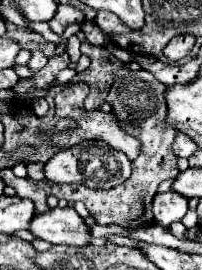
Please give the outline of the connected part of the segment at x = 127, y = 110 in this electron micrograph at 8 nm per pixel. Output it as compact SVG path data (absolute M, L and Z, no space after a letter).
M146 69L128 71L126 77L116 79L112 89L108 91L106 101L112 105L112 111L116 113L122 129L126 133L138 137L142 141L140 155L132 163L132 175L128 181L124 181L118 187L112 189L88 189L80 183L74 185L52 185L50 193L58 199L66 199L70 203L82 201L90 215L98 221L98 225L122 225L122 227L148 227L152 225L152 199L156 195L156 189L162 181L178 175L178 157L172 151L172 141L176 137L176 129L166 125L166 85L154 79L154 75Z

